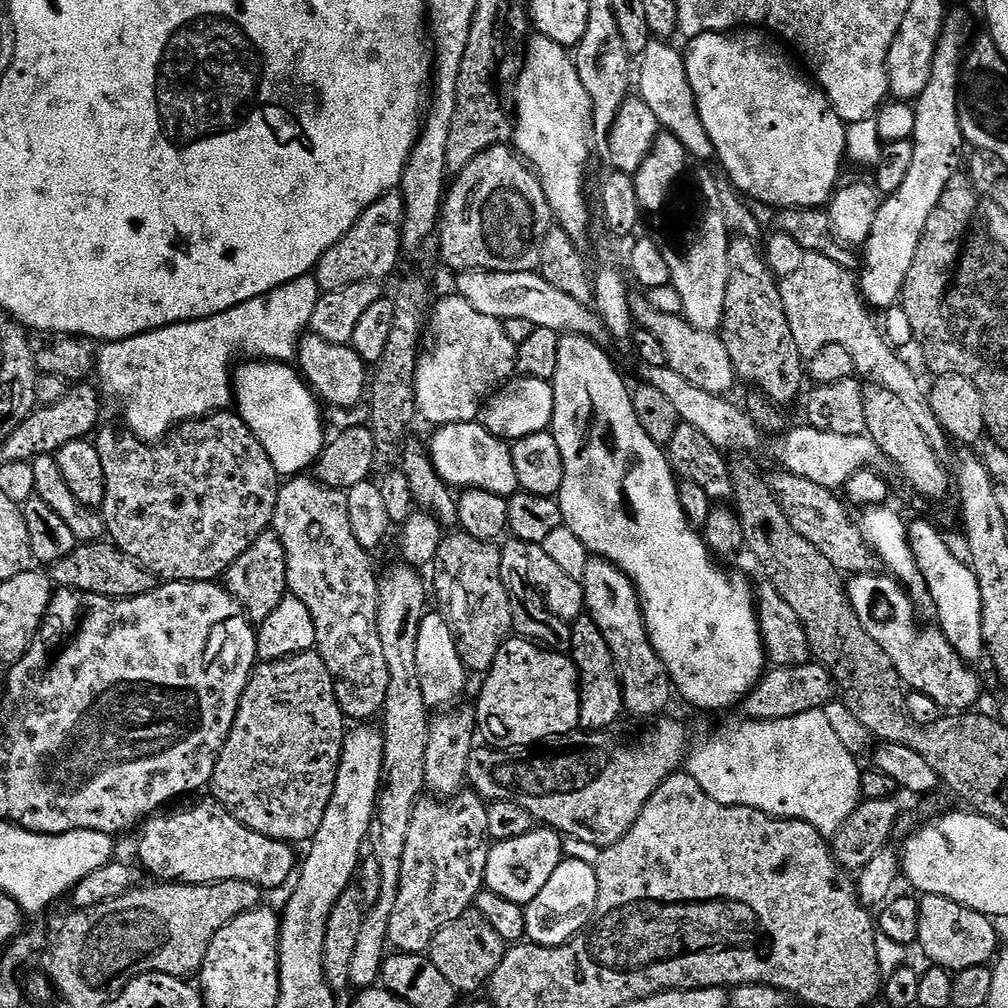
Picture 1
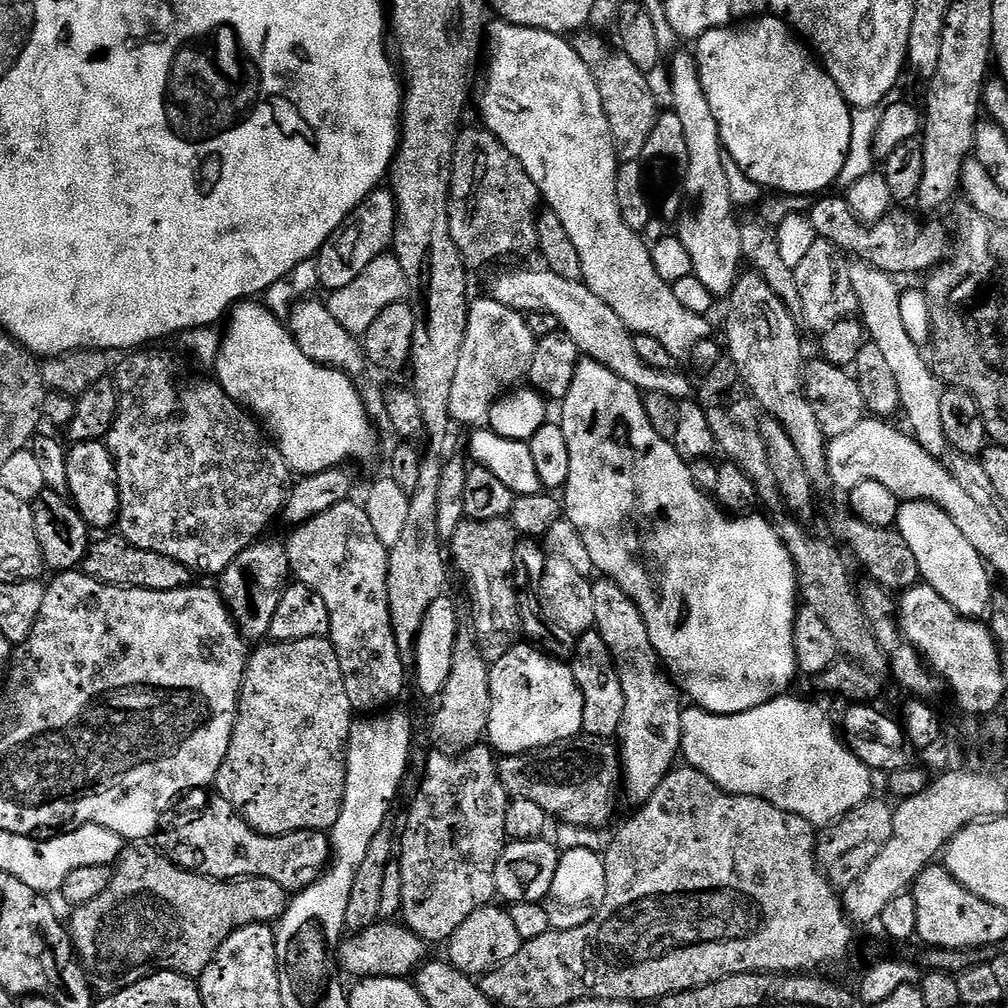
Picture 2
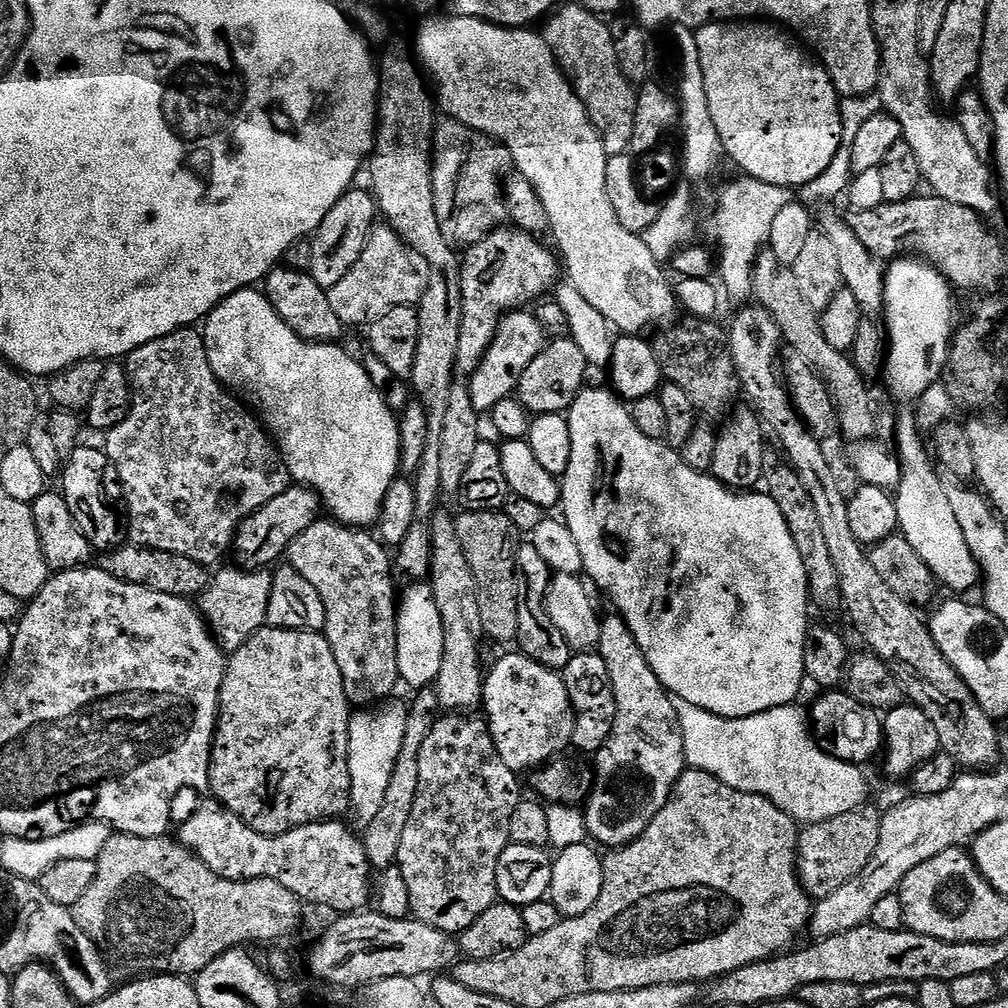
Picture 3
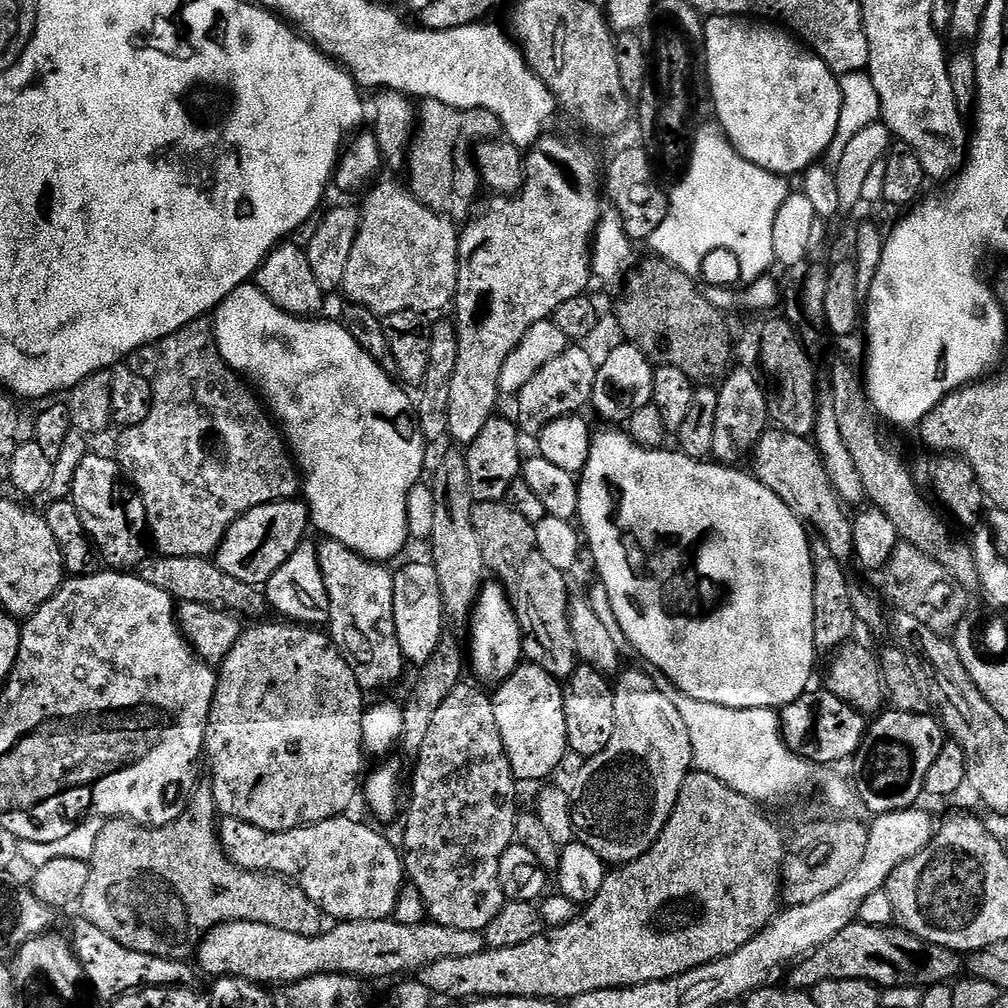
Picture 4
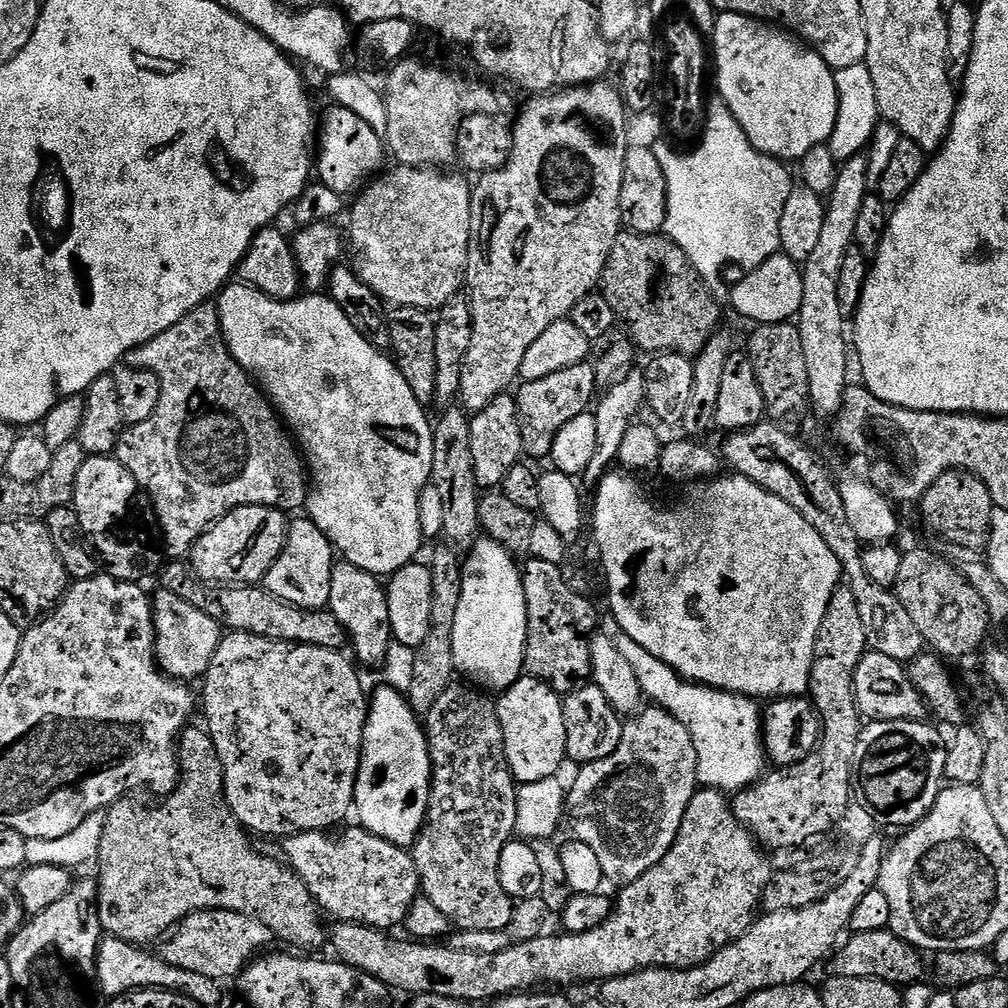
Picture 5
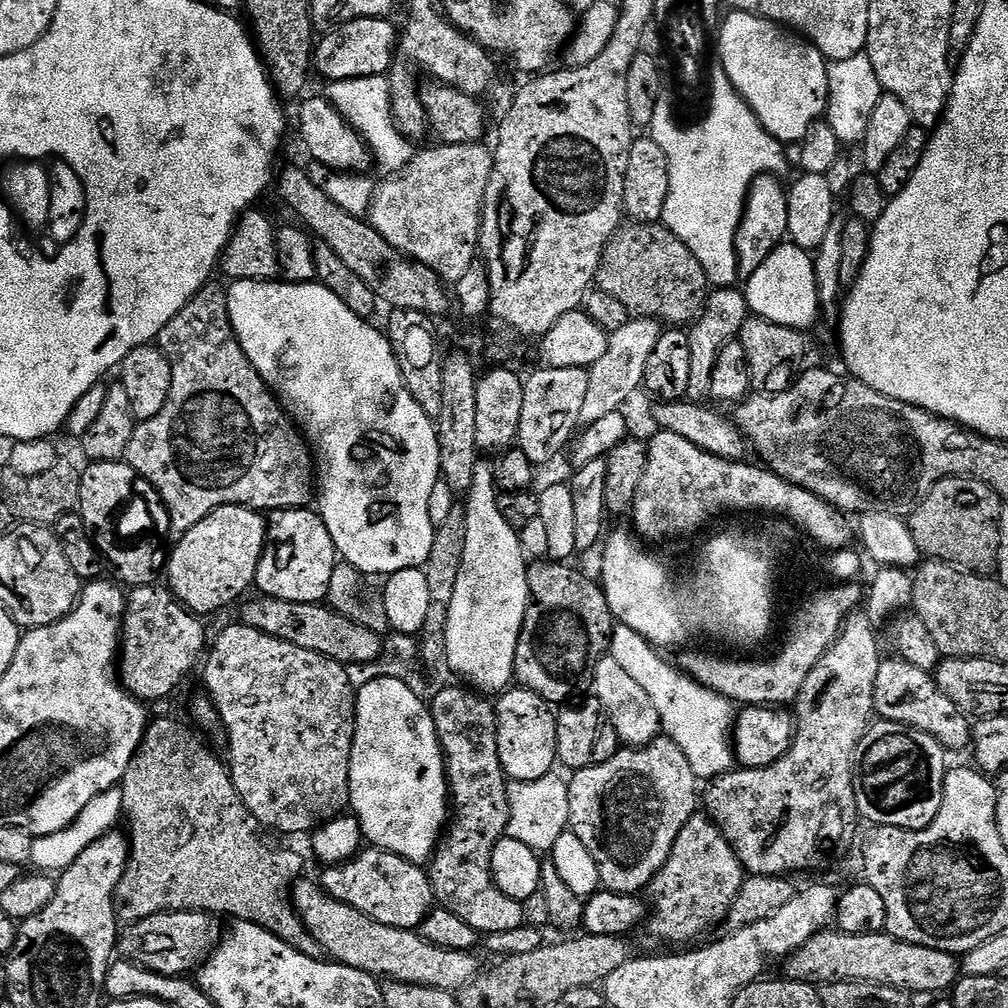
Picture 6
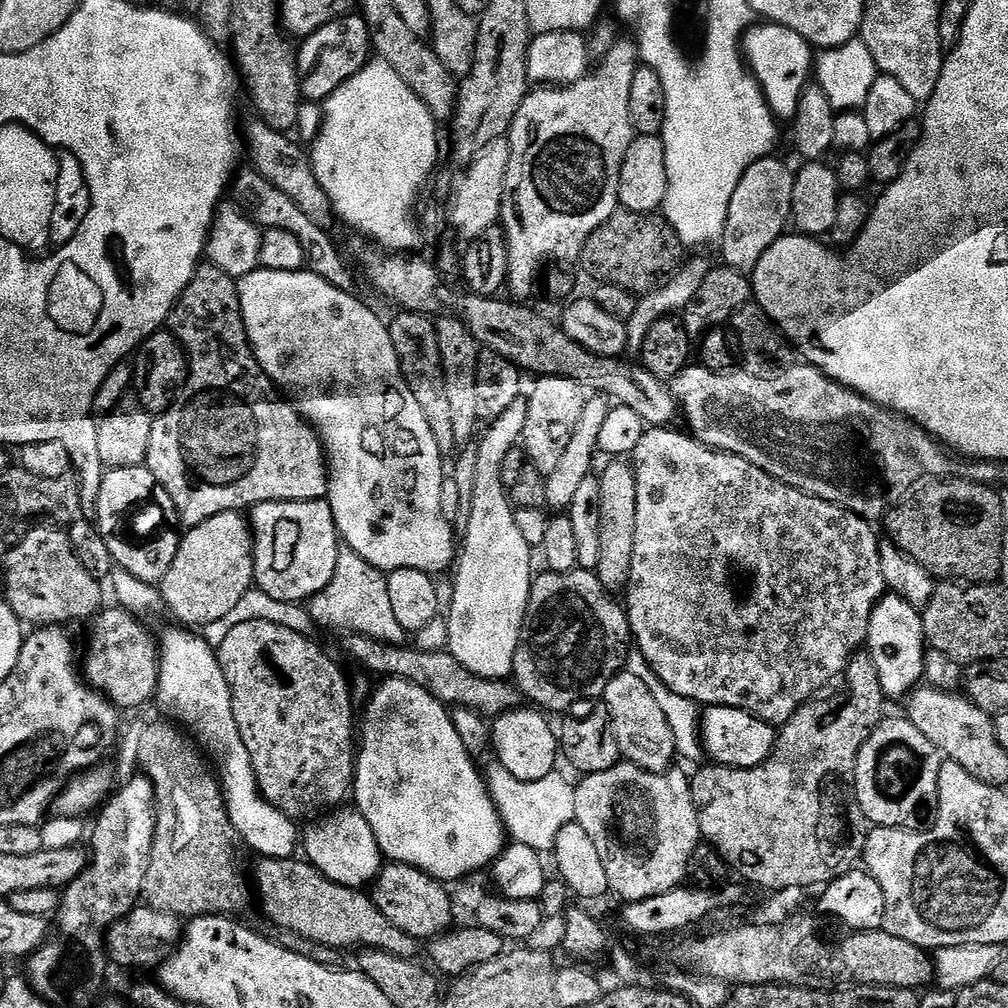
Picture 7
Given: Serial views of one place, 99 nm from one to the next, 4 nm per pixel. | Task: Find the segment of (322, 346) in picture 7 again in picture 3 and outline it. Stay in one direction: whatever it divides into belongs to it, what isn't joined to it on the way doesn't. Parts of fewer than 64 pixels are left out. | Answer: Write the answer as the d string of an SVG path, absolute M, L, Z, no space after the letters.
M255 287L244 288L240 292L230 294L224 299L203 321L202 335L204 337L208 361L214 370L214 374L219 378L220 383L223 384L225 388L235 393L237 397L247 401L258 413L259 419L262 421L265 429L270 433L280 455L284 458L284 464L288 468L289 477L291 477L297 485L312 489L312 491L319 496L321 505L323 505L327 511L329 508L329 510L333 512L329 513L331 513L339 523L361 530L375 525L380 519L380 511L384 505L386 494L390 490L393 482L398 479L398 473L400 472L400 421L397 413L395 411L392 413L391 406L384 401L383 394L376 389L375 382L368 377L367 370L364 369L346 349L339 348L341 346L339 343L313 342L300 339L300 335L277 314L274 306L268 301L263 291L257 290Z

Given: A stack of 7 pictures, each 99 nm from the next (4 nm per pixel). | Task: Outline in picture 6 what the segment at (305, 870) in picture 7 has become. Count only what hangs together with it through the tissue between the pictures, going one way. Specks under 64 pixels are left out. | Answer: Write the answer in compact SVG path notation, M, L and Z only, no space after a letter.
M315 879L297 880L292 885L291 903L304 919L306 930L314 934L325 953L335 963L345 964L354 970L368 972L377 978L385 976L383 979L388 982L430 986L453 994L459 993L481 971L482 965L475 960L472 952L442 950L442 946L423 940L419 931L374 922L374 918L362 914L362 910L354 910L354 906L338 902Z

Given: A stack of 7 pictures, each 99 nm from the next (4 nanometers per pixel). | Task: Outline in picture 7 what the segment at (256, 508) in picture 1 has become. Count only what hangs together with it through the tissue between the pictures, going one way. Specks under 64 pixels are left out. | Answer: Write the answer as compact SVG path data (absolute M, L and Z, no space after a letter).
M201 263L172 307L166 328L183 346L188 357L188 378L168 411L153 419L144 464L150 474L158 478L162 490L170 494L181 525L190 529L206 522L206 518L214 518L214 514L243 513L262 502L325 499L328 495L328 466L324 446L316 429L301 416L295 404L281 395L256 361L232 276L222 274L218 266Z

